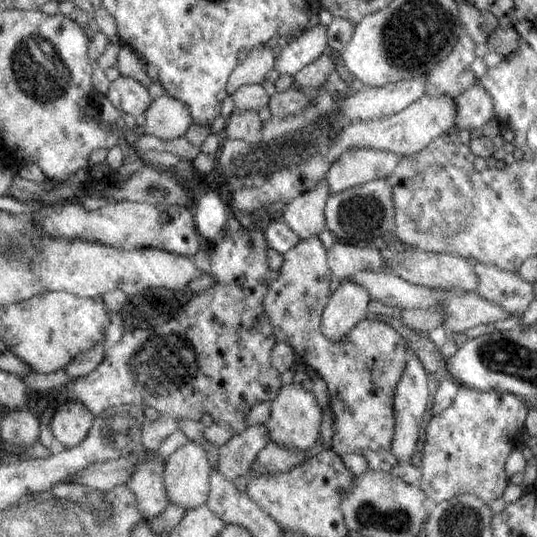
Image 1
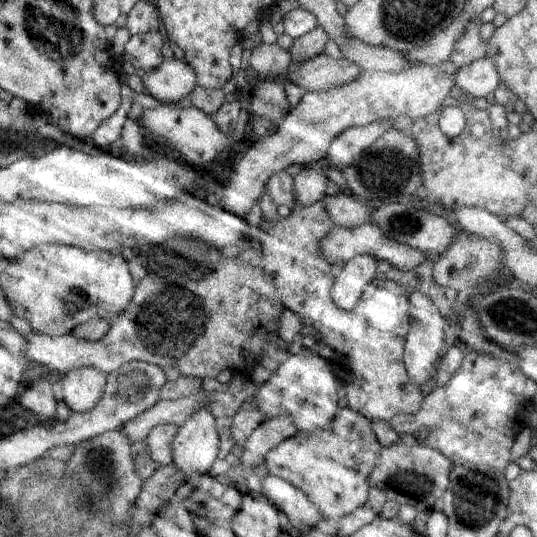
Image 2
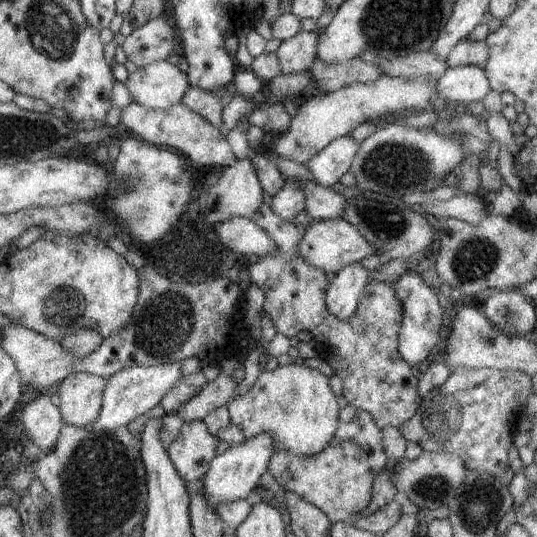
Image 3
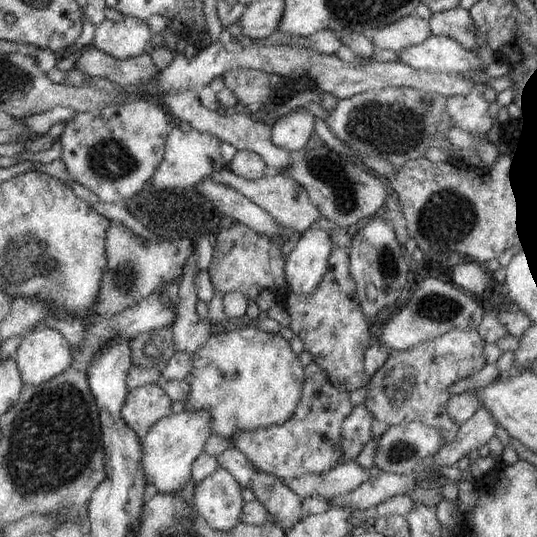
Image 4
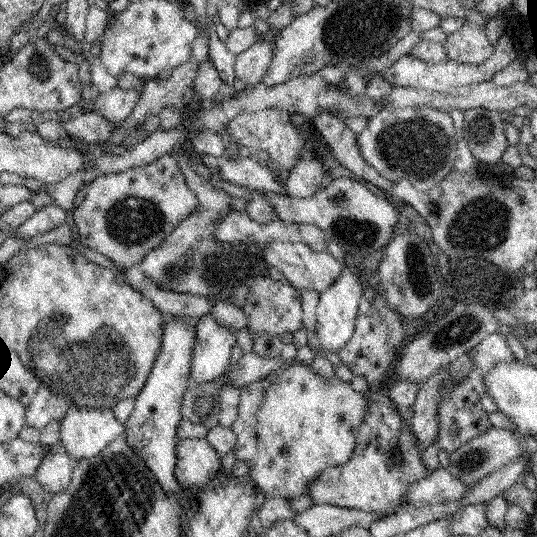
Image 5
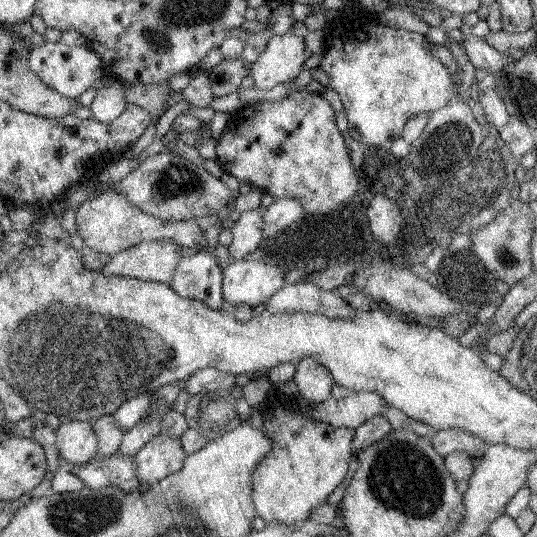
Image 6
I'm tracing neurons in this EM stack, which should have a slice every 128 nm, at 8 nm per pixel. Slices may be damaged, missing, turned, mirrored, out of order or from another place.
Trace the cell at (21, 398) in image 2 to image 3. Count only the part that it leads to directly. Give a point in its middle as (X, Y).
(41, 420)

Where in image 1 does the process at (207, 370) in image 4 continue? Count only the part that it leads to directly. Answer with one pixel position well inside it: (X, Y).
(294, 420)

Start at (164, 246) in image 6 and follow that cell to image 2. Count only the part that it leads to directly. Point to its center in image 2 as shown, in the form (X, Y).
(304, 137)

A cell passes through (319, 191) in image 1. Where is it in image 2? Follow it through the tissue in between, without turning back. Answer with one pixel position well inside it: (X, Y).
(309, 186)

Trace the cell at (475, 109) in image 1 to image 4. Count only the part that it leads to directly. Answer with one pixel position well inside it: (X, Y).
(438, 54)

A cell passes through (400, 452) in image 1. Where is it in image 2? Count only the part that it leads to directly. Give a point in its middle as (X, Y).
(424, 343)

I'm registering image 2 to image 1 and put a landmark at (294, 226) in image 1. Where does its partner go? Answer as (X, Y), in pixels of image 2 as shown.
(309, 185)

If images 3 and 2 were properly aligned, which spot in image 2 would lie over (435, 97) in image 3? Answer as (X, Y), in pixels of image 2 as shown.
(435, 97)

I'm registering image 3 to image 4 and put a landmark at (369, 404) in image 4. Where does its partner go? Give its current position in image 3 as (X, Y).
(410, 439)

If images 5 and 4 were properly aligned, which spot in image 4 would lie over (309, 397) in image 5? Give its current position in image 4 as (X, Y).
(261, 359)

